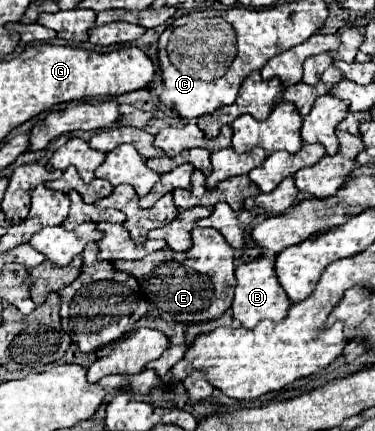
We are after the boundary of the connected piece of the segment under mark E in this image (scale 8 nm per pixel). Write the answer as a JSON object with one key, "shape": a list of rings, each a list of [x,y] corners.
{"shape":[[[196,227],[192,231],[194,247],[184,253],[172,249],[160,249],[138,261],[116,261],[118,271],[134,275],[140,283],[146,301],[160,311],[164,321],[176,323],[202,323],[224,315],[234,297],[234,249],[210,227]]]}

